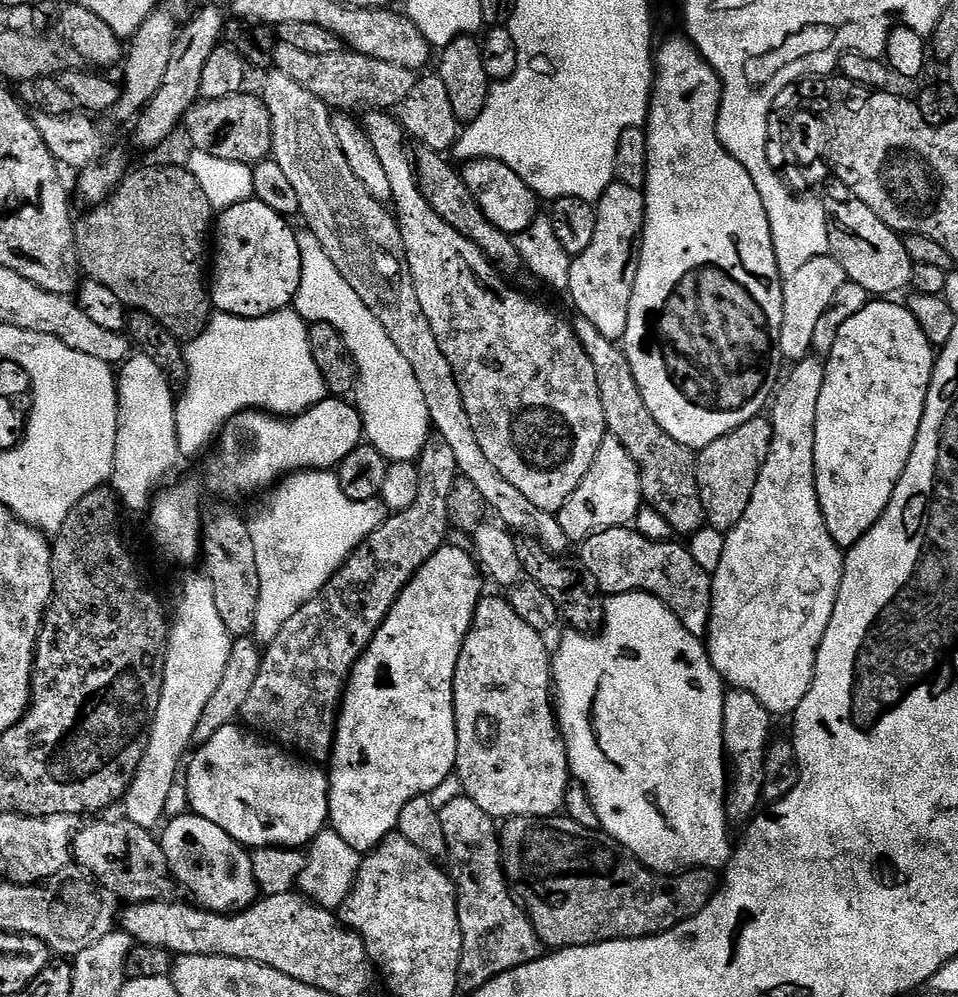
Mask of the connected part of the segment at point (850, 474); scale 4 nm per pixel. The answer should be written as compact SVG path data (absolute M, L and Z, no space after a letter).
M876 298L867 304L858 314L846 318L842 322L842 330L838 330L838 338L834 338L834 346L826 354L824 365L824 381L822 394L818 398L818 418L814 430L814 474L816 475L816 489L818 502L822 514L826 518L826 530L830 530L830 538L841 550L852 548L878 522L878 518L886 510L902 474L906 470L906 462L910 462L910 454L914 450L914 442L918 438L918 426L922 426L922 414L926 410L926 398L930 390L932 375L936 369L937 349L922 334L922 326L914 322L914 314L903 303L891 304L888 298Z

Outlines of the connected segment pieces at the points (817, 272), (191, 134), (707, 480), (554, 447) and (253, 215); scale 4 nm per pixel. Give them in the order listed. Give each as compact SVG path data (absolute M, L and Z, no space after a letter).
M829 254L804 263L795 274L783 277L783 281L782 330L778 334L776 347L783 359L785 356L788 362L795 362L803 360L812 352L812 339L814 329L818 327L818 321L822 318L822 314L826 314L838 290L842 290L842 286L849 283L849 279L840 263Z
M248 90L217 100L201 99L185 113L182 128L188 131L188 140L195 151L226 162L254 166L259 160L269 159L272 150L270 112L266 110L263 99L259 95L251 96Z
M761 414L742 422L742 426L730 430L730 434L714 438L714 442L696 452L698 494L702 498L707 527L726 534L742 522L742 514L746 514L746 506L750 506L754 486L758 486L758 474L762 474L766 454L770 454L771 441L771 419Z
M368 110L363 115L364 132L374 146L374 154L378 154L378 162L386 166L392 191L390 204L402 234L402 246L414 278L418 303L422 306L422 314L426 314L426 322L430 322L430 330L434 330L434 338L438 338L442 354L446 354L446 362L450 362L450 370L454 370L466 414L470 414L470 423L478 437L478 446L482 446L494 470L529 502L534 502L538 510L559 513L574 490L578 490L582 478L586 478L586 470L590 470L590 462L594 462L594 454L598 454L598 446L602 446L602 438L608 432L594 362L586 358L586 350L582 350L582 342L578 342L567 319L564 321L558 313L511 288L508 285L511 283L500 275L474 242L438 218L416 181L416 165L410 148L408 152L404 145L406 133L399 119L384 110Z
M255 198L219 213L214 224L214 251L210 256L210 295L217 313L253 320L285 311L295 301L302 278L302 254L298 250L297 233L288 224L291 223L285 217Z

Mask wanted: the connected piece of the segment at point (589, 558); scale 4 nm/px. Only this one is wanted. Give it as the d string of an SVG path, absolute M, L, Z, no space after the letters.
M635 527L602 530L579 545L579 563L598 582L605 597L627 592L648 592L657 596L681 622L690 634L704 638L712 613L712 578L702 570L683 543L668 544L667 539L644 536Z

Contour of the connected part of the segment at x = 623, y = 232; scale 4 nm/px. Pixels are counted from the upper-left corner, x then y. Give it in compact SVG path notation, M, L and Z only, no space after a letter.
M613 182L600 195L599 200L595 201L594 207L596 209L594 239L590 241L590 246L586 246L586 250L582 250L582 254L578 254L572 261L567 295L572 296L572 304L577 308L575 311L585 316L597 328L598 334L602 334L602 338L620 342L626 334L626 322L630 318L630 298L634 294L636 264L640 260L640 239L644 237L646 202L641 189Z

